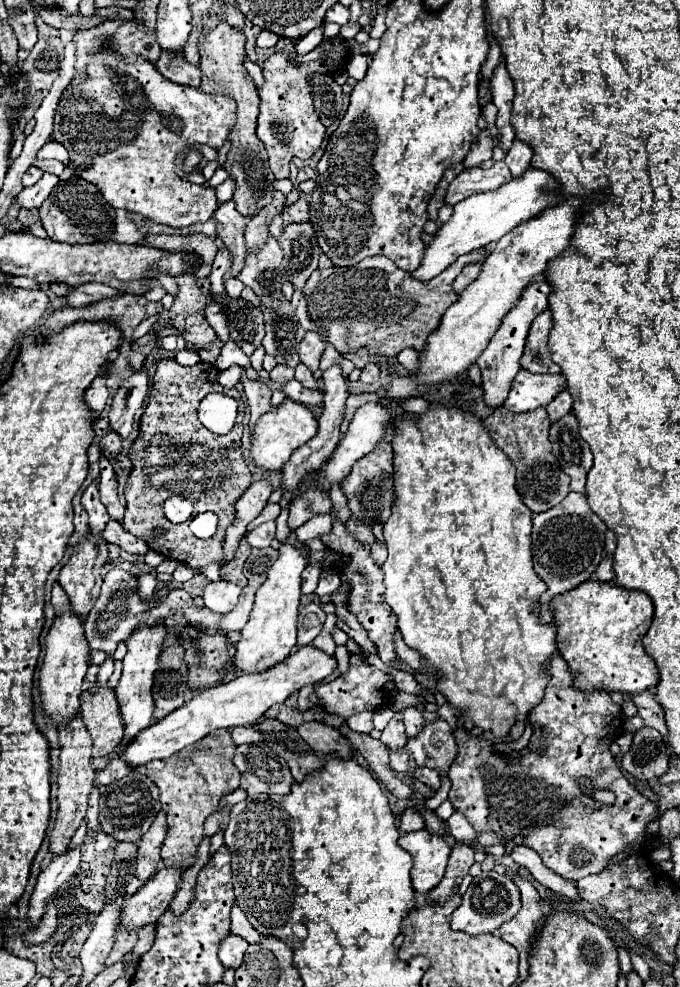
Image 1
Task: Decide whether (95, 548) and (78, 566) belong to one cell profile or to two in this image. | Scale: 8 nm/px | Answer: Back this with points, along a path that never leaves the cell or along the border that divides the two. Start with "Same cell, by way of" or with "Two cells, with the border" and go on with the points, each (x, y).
Same cell, by way of (85, 556)

